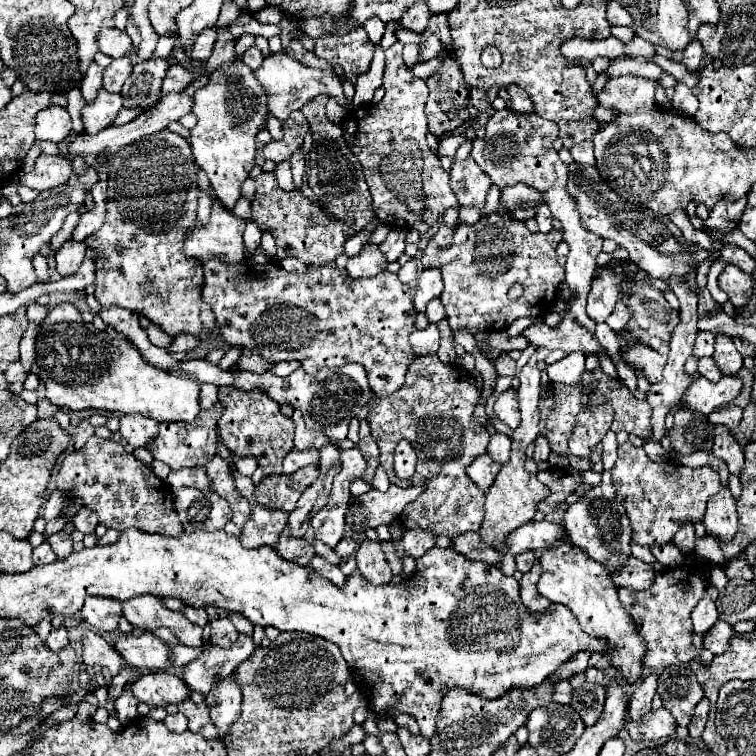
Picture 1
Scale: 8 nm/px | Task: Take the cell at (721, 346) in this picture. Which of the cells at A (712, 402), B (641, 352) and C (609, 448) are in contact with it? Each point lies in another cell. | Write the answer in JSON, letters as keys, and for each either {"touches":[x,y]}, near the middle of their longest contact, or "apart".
{"A":{"touches":[731,375]},"B":"apart","C":"apart"}

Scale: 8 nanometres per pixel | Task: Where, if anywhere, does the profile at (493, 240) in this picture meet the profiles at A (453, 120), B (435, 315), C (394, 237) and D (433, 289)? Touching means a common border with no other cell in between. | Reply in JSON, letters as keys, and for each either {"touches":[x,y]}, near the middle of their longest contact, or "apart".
{"A":"apart","B":{"touches":[443,305]},"C":"apart","D":{"touches":[441,276]}}

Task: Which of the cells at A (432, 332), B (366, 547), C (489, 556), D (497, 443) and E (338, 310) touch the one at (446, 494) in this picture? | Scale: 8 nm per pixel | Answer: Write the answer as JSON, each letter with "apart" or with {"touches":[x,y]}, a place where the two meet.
{"A":{"touches":[426,355]},"B":"apart","C":{"touches":[464,532]},"D":{"touches":[487,443]},"E":{"touches":[401,385]}}

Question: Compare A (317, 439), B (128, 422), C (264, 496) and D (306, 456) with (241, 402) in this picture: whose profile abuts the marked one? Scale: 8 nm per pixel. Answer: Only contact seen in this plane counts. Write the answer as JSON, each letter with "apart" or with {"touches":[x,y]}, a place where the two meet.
{"A":{"touches":[293,431]},"B":"apart","C":{"touches":[272,474]},"D":{"touches":[284,458]}}

